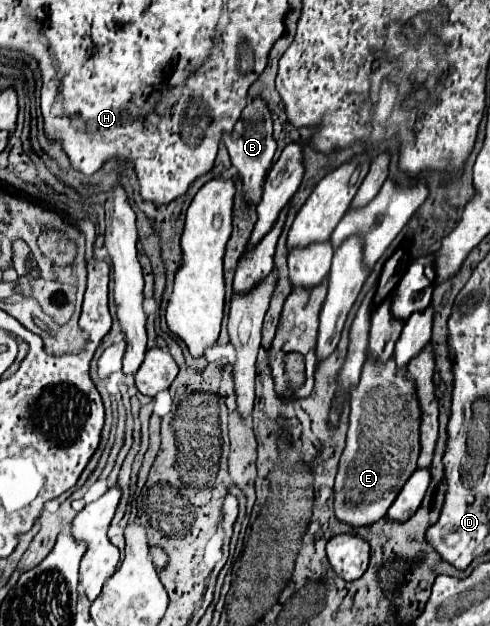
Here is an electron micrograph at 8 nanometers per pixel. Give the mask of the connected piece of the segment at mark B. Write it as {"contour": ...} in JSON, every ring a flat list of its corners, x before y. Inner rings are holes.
{"contour":[[261,98,249,100,247,108,243,110,239,122,235,124,233,132,223,136,223,142,229,150,231,156,231,164,237,170,237,176,241,180,241,194,243,194,243,202,247,206,257,206,261,202,263,196,263,186,265,186,265,178,271,170,271,162,273,162,273,154,277,150,277,142,273,138,273,120,271,120,271,112,267,108,267,104]]}

